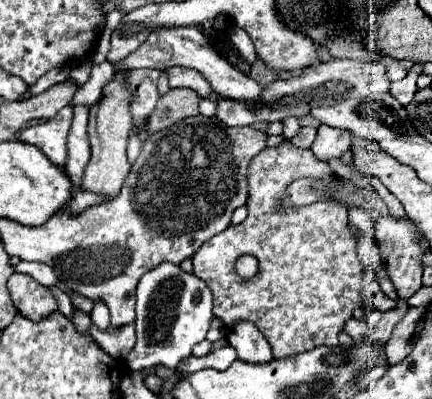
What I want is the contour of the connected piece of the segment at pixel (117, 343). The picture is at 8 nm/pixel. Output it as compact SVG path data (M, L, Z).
M92 323L90 334L99 341L99 345L103 349L107 349L113 357L121 357L121 359L127 357L127 353L135 345L135 325L133 323L119 328L119 331L113 335L103 335L103 332Z

